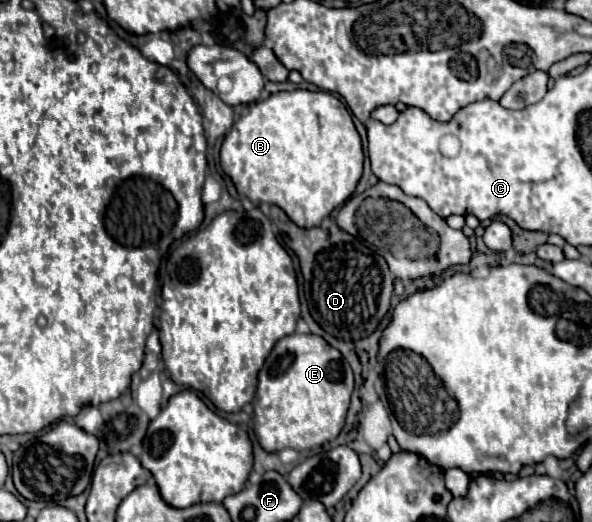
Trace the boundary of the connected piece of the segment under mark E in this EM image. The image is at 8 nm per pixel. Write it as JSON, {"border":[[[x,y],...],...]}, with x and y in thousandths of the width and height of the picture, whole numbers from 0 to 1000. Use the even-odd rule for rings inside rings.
{"border":[[[493,638],[476,646],[436,715],[429,761],[429,830],[443,860],[470,868],[480,856],[514,864],[571,837],[581,818],[598,718],[578,676],[537,642]]]}

